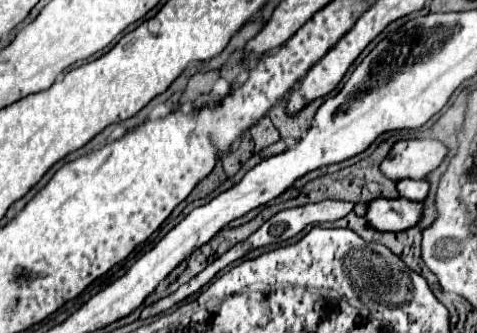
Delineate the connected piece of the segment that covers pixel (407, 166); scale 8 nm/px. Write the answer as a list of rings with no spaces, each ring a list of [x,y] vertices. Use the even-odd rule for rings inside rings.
[[[409,139],[397,141],[393,153],[381,163],[385,177],[401,179],[425,179],[433,169],[441,165],[449,149],[437,139]]]

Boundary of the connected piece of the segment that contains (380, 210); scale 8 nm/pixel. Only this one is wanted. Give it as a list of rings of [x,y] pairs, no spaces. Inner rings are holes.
[[[399,197],[373,201],[367,211],[369,225],[379,231],[405,231],[415,227],[423,217],[423,203]]]

